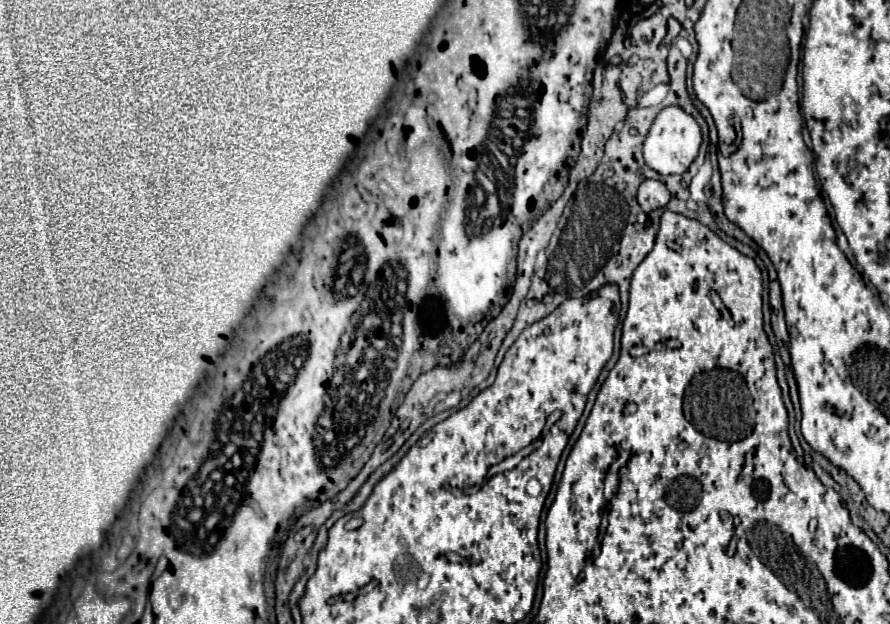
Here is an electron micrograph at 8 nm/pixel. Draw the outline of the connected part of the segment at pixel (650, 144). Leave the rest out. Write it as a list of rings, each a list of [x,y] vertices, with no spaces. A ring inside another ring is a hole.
[[[668,106],[656,116],[644,140],[644,162],[658,174],[684,174],[692,164],[692,160],[698,156],[700,144],[702,144],[702,134],[698,122],[682,108]]]

